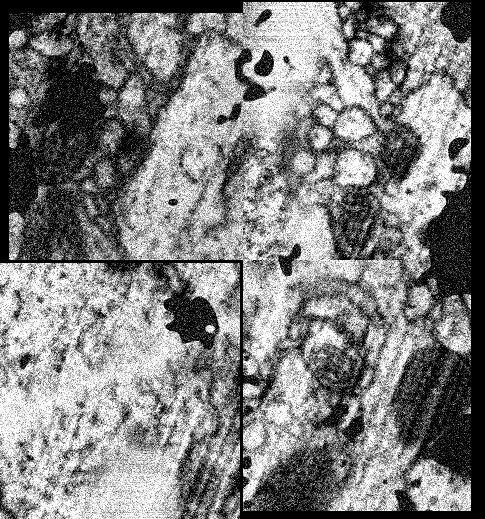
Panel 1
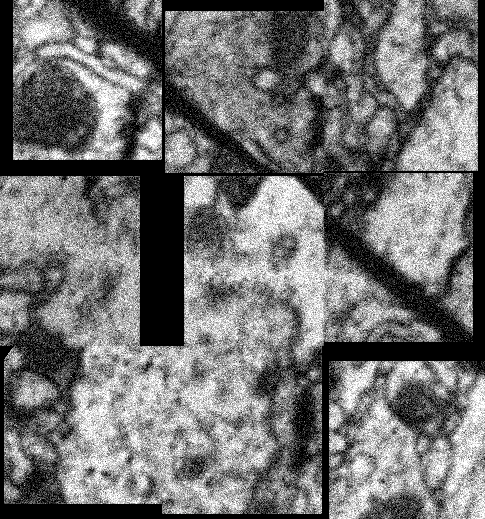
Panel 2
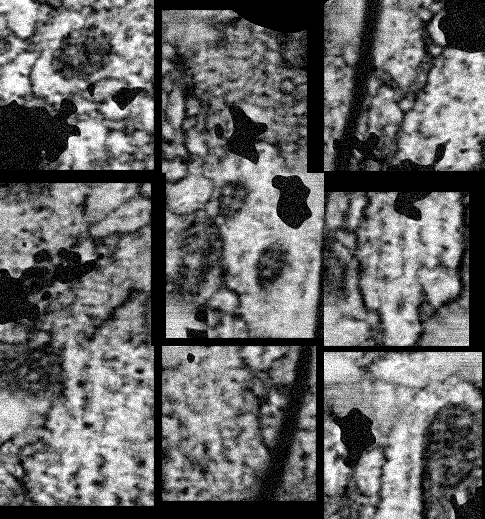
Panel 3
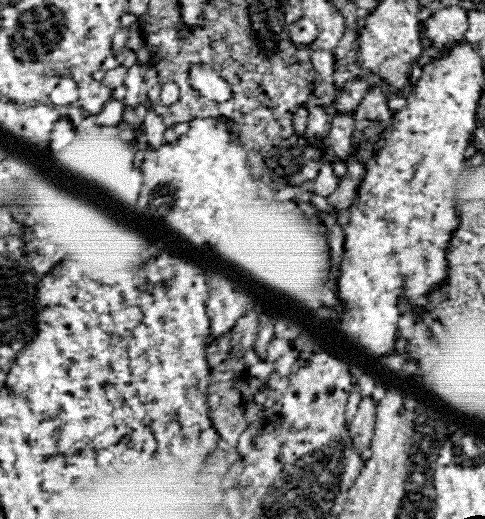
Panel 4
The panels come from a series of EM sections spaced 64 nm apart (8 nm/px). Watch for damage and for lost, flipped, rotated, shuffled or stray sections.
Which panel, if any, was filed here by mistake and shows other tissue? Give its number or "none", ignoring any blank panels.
none

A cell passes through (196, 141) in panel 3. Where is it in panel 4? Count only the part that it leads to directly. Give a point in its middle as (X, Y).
(155, 127)

